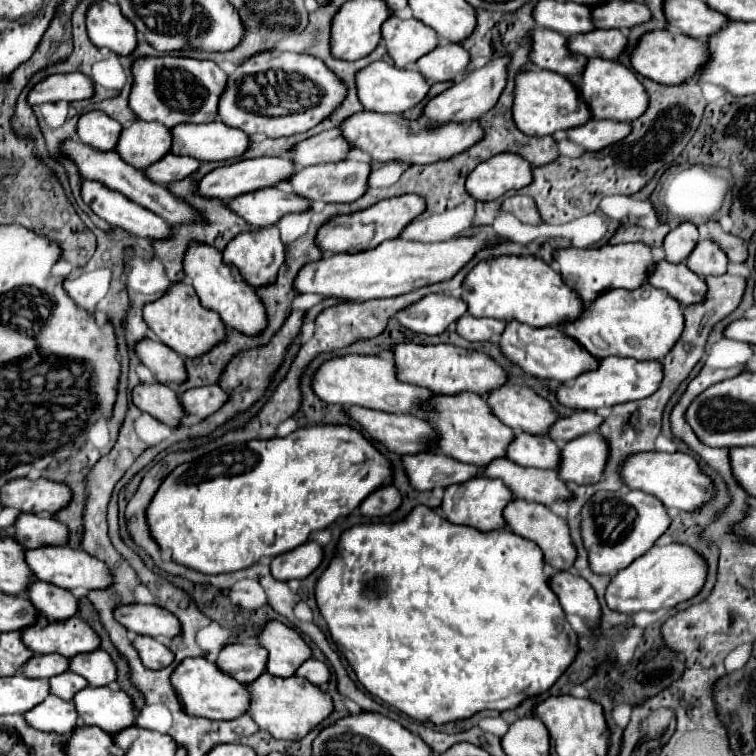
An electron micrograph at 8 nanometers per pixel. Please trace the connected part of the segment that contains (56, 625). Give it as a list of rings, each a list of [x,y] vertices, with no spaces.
[[[39,616],[37,624],[23,632],[23,642],[37,654],[55,652],[65,658],[73,658],[77,654],[97,650],[101,638],[79,616],[61,622],[47,622]]]

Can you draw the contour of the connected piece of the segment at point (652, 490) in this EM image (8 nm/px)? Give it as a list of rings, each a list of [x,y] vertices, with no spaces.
[[[667,452],[633,454],[625,462],[621,476],[629,488],[649,492],[649,494],[657,496],[667,508],[675,508],[675,510],[683,510],[683,512],[695,512],[695,510],[703,508],[715,494],[713,480],[699,468],[699,464],[693,456],[683,454],[683,452],[675,452],[675,454],[667,454]]]

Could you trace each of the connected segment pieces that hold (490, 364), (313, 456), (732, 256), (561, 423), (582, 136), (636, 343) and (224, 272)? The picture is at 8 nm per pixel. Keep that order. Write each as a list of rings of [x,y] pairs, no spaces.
[[[401,344],[401,346],[395,346],[393,352],[395,352],[397,370],[399,370],[397,376],[403,382],[429,388],[435,394],[453,396],[461,392],[475,392],[485,398],[507,382],[507,372],[493,358],[489,358],[479,350],[465,350],[451,344],[437,344],[437,346]]]
[[[309,426],[309,428],[299,428],[289,436],[283,438],[271,438],[271,440],[251,440],[247,444],[237,444],[237,446],[225,446],[221,450],[215,450],[211,454],[205,454],[203,458],[191,462],[191,464],[181,464],[177,466],[167,478],[165,482],[159,486],[155,498],[151,500],[149,508],[147,508],[147,522],[151,528],[153,538],[157,540],[157,544],[163,550],[171,550],[173,560],[183,564],[183,566],[191,566],[193,570],[199,570],[203,574],[223,574],[223,572],[237,572],[243,568],[253,566],[255,562],[259,562],[259,558],[263,556],[279,556],[285,554],[301,544],[305,544],[309,540],[309,536],[317,530],[325,530],[329,524],[333,524],[337,518],[347,518],[373,490],[381,488],[381,486],[389,486],[393,482],[393,470],[391,470],[391,462],[355,428],[351,426]]]
[[[707,222],[707,226],[709,226],[709,230],[711,230],[711,238],[715,240],[715,242],[719,242],[719,246],[725,250],[725,254],[729,256],[729,262],[733,262],[733,264],[743,264],[745,260],[747,260],[747,246],[745,246],[745,242],[741,240],[741,238],[737,238],[737,236],[733,236],[733,234],[725,234],[721,228],[719,228],[719,224],[717,222]]]
[[[579,410],[579,412],[575,412],[575,414],[569,416],[569,418],[559,418],[559,420],[551,426],[549,438],[569,442],[569,440],[573,440],[573,438],[577,438],[577,436],[581,436],[581,434],[599,430],[599,426],[601,426],[603,420],[605,420],[605,418],[599,416],[597,412],[589,412],[589,410],[587,410],[587,412],[581,412],[581,410]]]
[[[589,120],[587,124],[567,130],[569,140],[581,144],[587,150],[603,150],[613,142],[621,142],[621,138],[629,136],[631,126],[615,120]]]
[[[645,284],[637,290],[609,290],[601,294],[579,320],[561,328],[597,358],[629,356],[635,360],[661,360],[681,338],[685,326],[681,310],[683,306],[667,292]]]
[[[193,242],[185,254],[185,274],[189,276],[201,304],[221,316],[223,324],[245,336],[257,336],[267,328],[267,310],[251,286],[245,284],[239,270],[223,262],[219,250]]]

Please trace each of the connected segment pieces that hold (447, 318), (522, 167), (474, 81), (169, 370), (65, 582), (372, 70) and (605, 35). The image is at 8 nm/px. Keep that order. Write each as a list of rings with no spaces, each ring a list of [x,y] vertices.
[[[429,294],[413,306],[397,312],[397,320],[417,332],[417,334],[441,334],[449,324],[457,322],[467,312],[467,306],[461,298],[445,294]]]
[[[497,154],[481,162],[467,178],[467,192],[481,200],[491,202],[509,190],[521,190],[533,180],[533,166],[519,154]]]
[[[499,56],[491,62],[487,62],[483,68],[469,72],[461,82],[453,84],[447,92],[443,92],[427,102],[423,120],[429,124],[437,124],[437,122],[469,122],[469,120],[481,118],[485,112],[489,112],[497,104],[501,92],[505,90],[509,62],[511,62],[509,56]]]
[[[141,340],[137,344],[137,354],[141,362],[155,374],[155,380],[161,384],[183,384],[185,360],[179,354],[173,354],[169,346],[163,346],[157,340]]]
[[[43,546],[39,550],[29,550],[25,552],[27,564],[37,576],[37,580],[61,586],[71,592],[89,592],[97,588],[109,588],[113,586],[113,574],[111,570],[97,558],[85,554],[83,550],[73,550],[69,546]]]
[[[373,62],[371,66],[357,72],[357,90],[365,110],[373,110],[381,114],[403,114],[405,110],[425,100],[425,96],[431,90],[431,84],[415,68],[397,68],[387,62]]]
[[[593,30],[589,34],[569,38],[569,48],[587,58],[617,60],[627,48],[627,36],[621,30]]]

